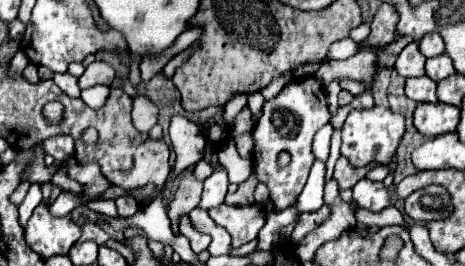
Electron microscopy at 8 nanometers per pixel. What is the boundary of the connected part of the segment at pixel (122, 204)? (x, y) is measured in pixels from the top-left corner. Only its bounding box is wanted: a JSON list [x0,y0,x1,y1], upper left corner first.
[115,196,139,217]

